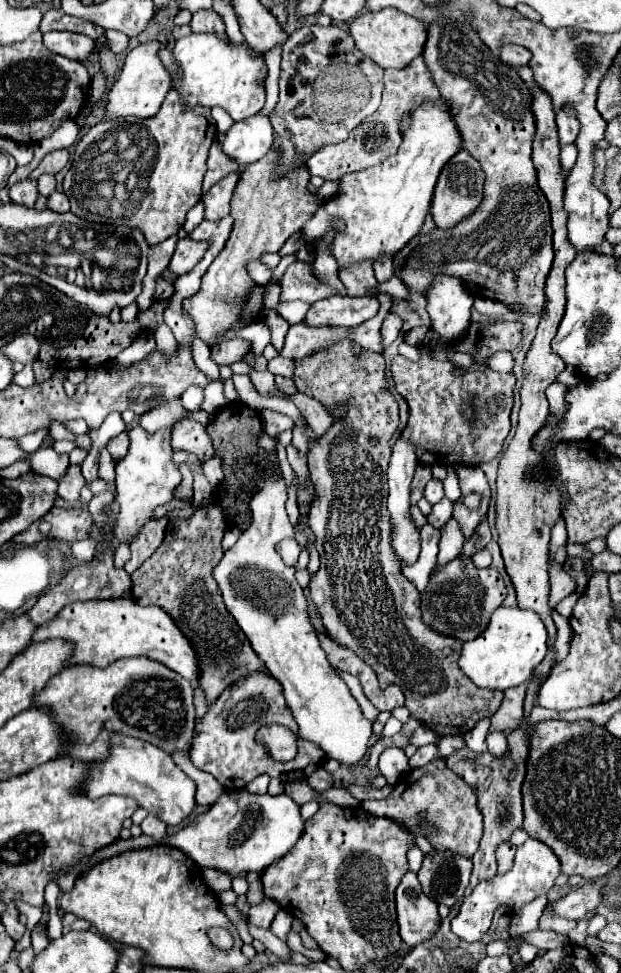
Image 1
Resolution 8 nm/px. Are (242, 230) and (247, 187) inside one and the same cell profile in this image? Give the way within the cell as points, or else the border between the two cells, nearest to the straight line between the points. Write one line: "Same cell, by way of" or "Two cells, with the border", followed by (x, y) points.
Same cell, by way of (249, 209)

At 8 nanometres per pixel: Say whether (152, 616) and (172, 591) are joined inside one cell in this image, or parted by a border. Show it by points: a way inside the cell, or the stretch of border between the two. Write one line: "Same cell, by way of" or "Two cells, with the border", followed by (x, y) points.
Two cells, with the border (132, 598), (138, 604), (161, 606), (175, 620), (178, 628), (192, 641), (192, 646), (196, 650)

